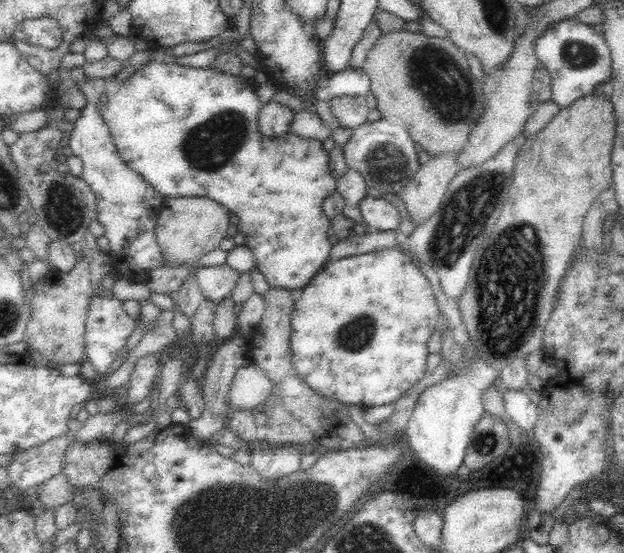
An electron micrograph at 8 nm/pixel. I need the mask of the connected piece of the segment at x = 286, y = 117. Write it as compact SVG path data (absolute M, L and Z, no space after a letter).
M272 99L260 107L257 126L263 136L276 138L288 132L295 113L293 109Z

